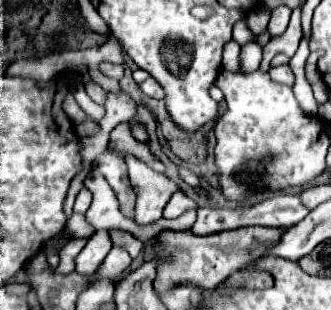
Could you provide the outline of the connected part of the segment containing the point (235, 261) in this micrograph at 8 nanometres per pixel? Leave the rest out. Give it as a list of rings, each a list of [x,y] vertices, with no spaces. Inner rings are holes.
[[[261,226],[237,228],[209,236],[195,236],[193,232],[173,232],[173,230],[159,232],[159,244],[163,252],[173,254],[173,260],[159,264],[153,288],[157,294],[163,294],[181,284],[207,290],[217,288],[223,282],[223,278],[231,274],[231,270],[239,270],[239,266],[245,266],[247,262],[261,256],[263,250],[267,250],[267,246],[271,246],[271,242],[275,242],[275,238],[279,238],[281,232],[283,230],[261,228]]]

